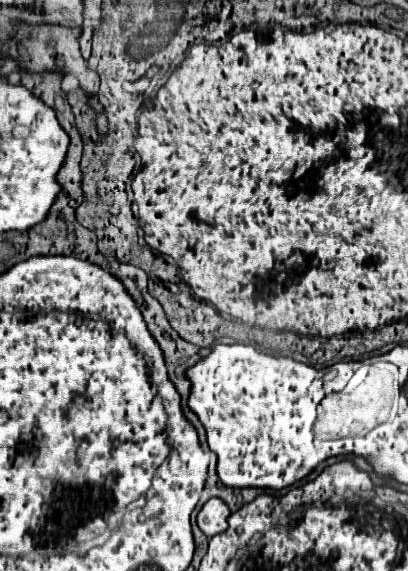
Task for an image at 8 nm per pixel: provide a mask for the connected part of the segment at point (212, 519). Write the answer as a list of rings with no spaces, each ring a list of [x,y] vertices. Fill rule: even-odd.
[[[210,499],[198,513],[198,527],[206,537],[214,537],[228,527],[230,509],[220,499]]]

